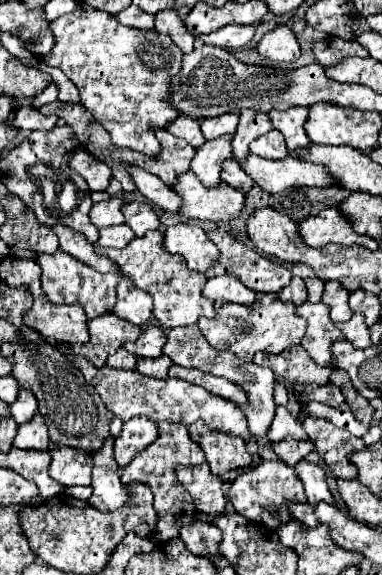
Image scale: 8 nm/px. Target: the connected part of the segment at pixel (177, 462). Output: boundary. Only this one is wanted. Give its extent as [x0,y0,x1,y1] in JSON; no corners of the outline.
[122,422,206,542]

